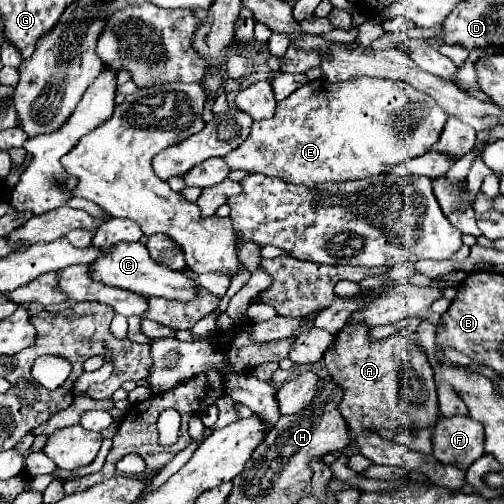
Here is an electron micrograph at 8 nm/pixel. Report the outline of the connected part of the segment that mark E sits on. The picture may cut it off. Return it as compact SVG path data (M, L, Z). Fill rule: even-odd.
M320 78L316 82L308 82L290 94L286 100L278 102L276 114L270 120L254 122L252 134L230 154L222 156L230 170L244 172L260 172L264 176L276 176L290 184L306 184L314 186L320 182L344 182L344 180L360 180L374 174L384 174L392 166L410 160L414 156L422 156L428 148L440 138L440 132L448 120L448 114L426 94L416 92L410 84L402 80L390 78L356 78L352 82L326 82ZM408 104L420 104L424 108L424 116L416 116L414 120L406 120L402 116L402 108Z

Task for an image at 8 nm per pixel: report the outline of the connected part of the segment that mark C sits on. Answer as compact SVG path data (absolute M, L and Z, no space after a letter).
M118 242L116 246L112 246L108 250L100 248L98 258L88 266L88 276L96 282L102 282L108 286L118 286L118 288L124 288L124 290L130 290L130 292L136 292L142 296L162 296L162 298L172 298L172 300L180 300L180 302L192 300L200 288L198 282L188 280L182 272L156 264L150 258L146 246L138 244L138 242L132 242L132 244Z

